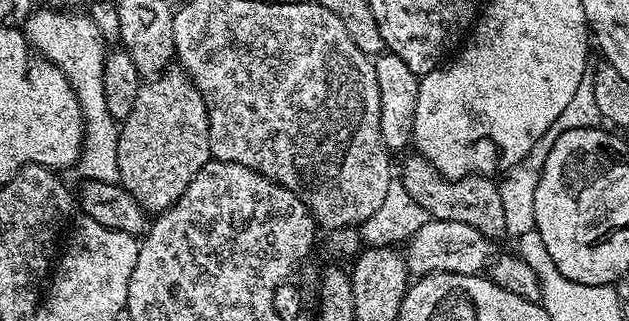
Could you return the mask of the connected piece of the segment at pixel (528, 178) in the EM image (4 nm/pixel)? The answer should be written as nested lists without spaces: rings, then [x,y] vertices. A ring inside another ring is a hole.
[[[587,76],[580,80],[580,88],[576,88],[576,96],[568,100],[568,105],[564,107],[564,112],[552,120],[552,128],[532,144],[532,152],[520,160],[520,164],[512,164],[512,168],[501,175],[498,182],[500,201],[504,204],[504,224],[506,225],[507,235],[511,239],[517,240],[526,232],[532,232],[536,224],[536,184],[540,184],[540,172],[544,172],[544,160],[548,160],[548,152],[552,152],[552,144],[564,132],[572,128],[598,128],[603,125],[603,118],[600,116],[600,108],[596,105],[594,95],[593,77]]]

